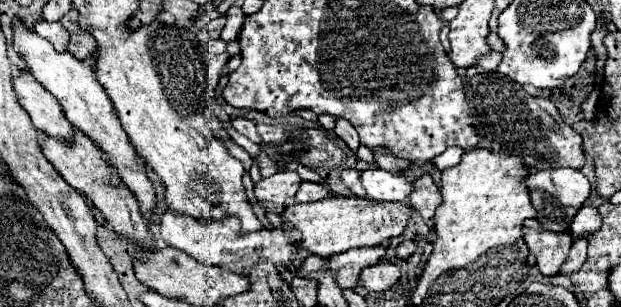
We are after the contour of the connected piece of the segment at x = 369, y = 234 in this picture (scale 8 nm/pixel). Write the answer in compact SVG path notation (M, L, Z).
M330 196L316 202L288 206L280 218L302 232L304 250L328 258L334 254L342 254L350 248L378 246L388 238L400 236L410 216L412 206L404 202L376 202L358 196Z

